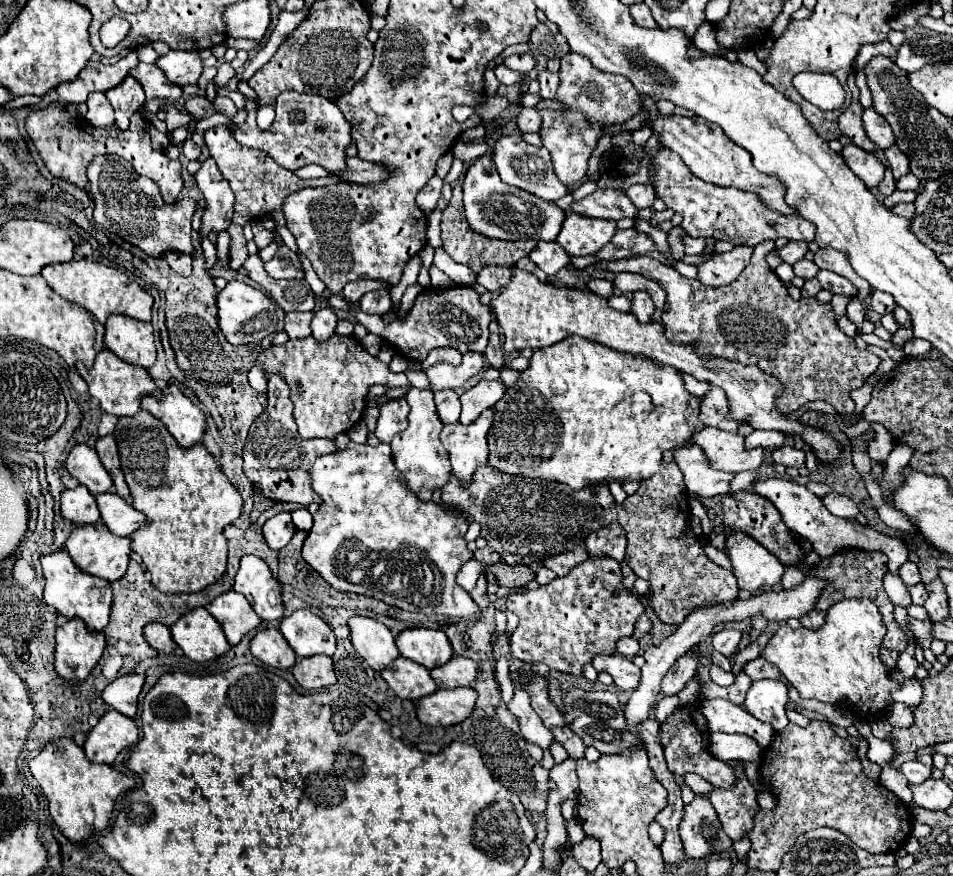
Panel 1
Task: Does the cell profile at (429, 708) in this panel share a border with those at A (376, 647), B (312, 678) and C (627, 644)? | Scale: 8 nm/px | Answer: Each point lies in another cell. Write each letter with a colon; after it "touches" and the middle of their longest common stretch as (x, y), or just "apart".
A: apart
B: apart
C: apart

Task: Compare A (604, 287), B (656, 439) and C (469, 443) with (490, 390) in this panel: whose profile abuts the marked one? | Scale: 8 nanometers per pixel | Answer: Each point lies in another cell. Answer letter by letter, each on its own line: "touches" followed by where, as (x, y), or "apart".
A: apart
B: touches (501, 397)
C: touches (476, 418)

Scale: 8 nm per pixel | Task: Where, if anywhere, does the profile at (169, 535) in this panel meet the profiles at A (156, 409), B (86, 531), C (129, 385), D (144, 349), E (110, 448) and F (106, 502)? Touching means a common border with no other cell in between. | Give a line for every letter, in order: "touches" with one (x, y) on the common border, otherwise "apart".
A: touches (168, 430)
B: touches (130, 544)
C: touches (129, 415)
D: apart
E: touches (120, 466)
F: touches (144, 515)

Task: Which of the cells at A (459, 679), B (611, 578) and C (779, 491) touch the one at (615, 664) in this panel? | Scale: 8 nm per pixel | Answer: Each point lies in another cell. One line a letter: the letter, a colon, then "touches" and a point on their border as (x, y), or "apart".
A: apart
B: touches (602, 653)
C: apart

